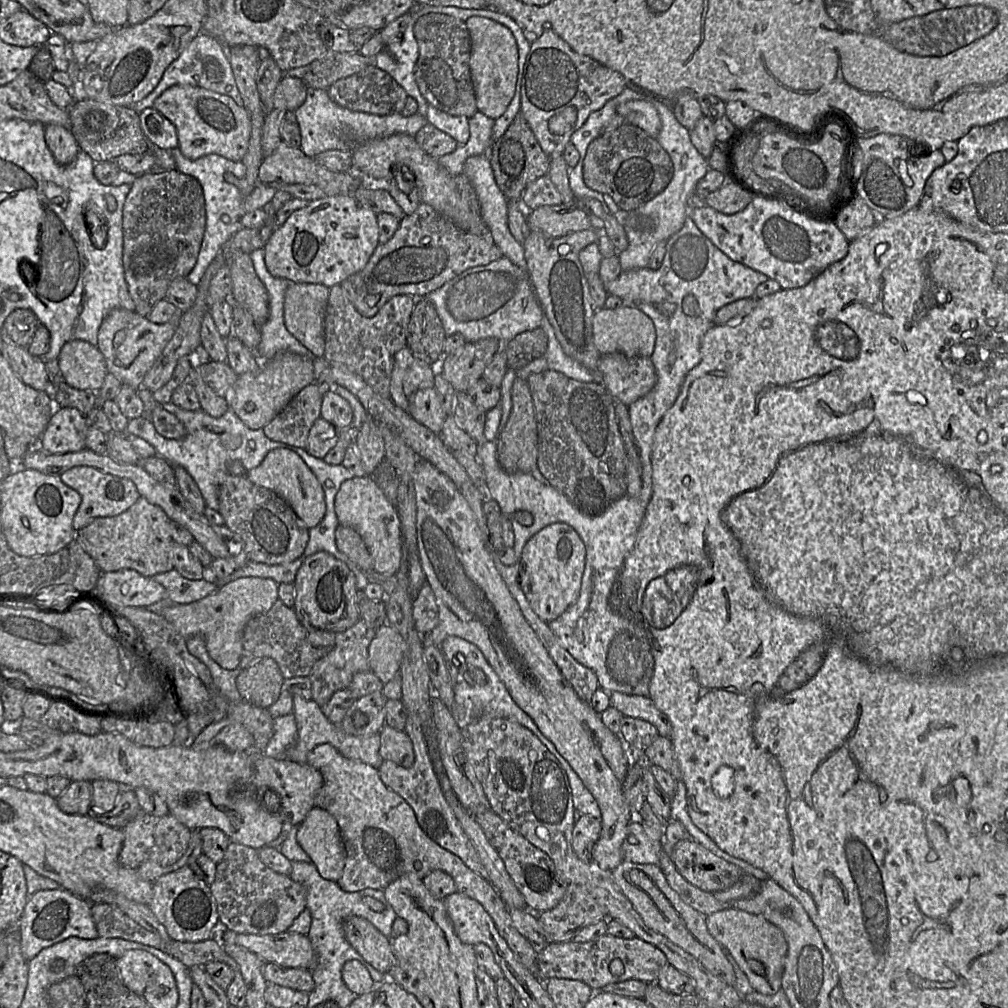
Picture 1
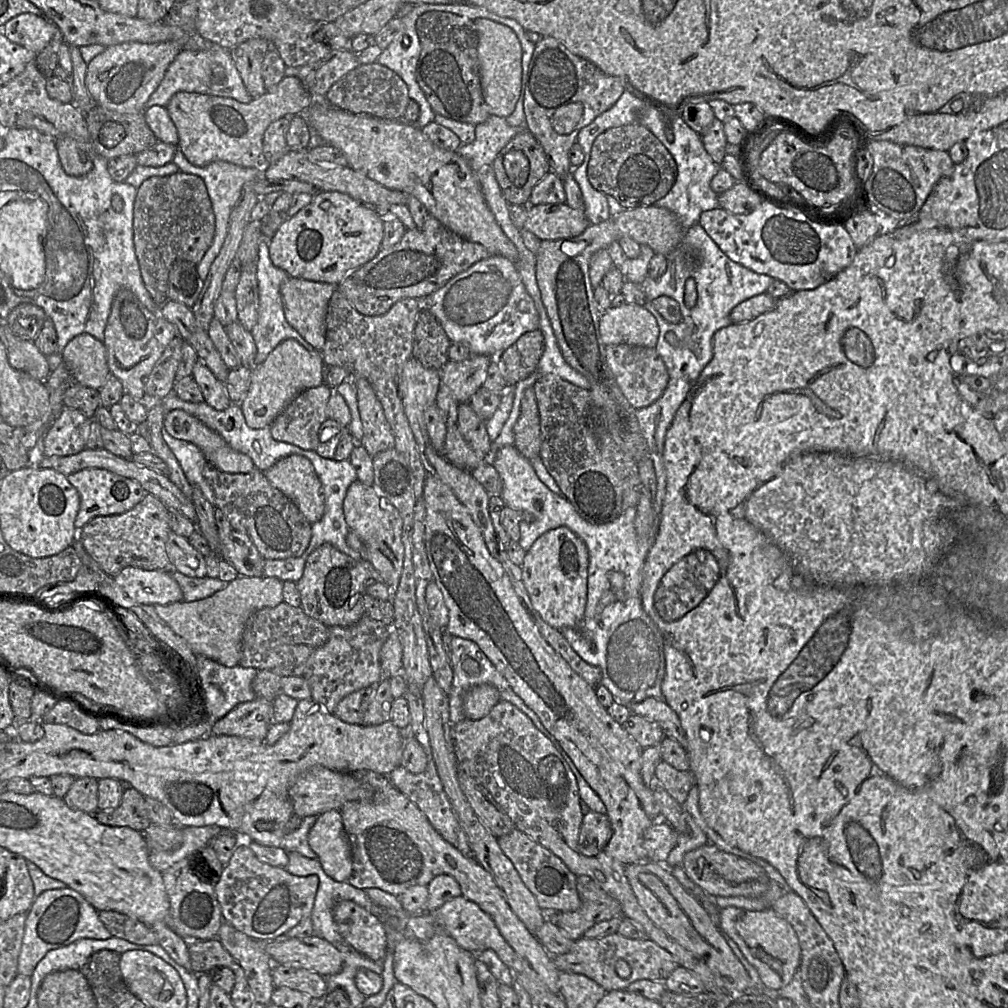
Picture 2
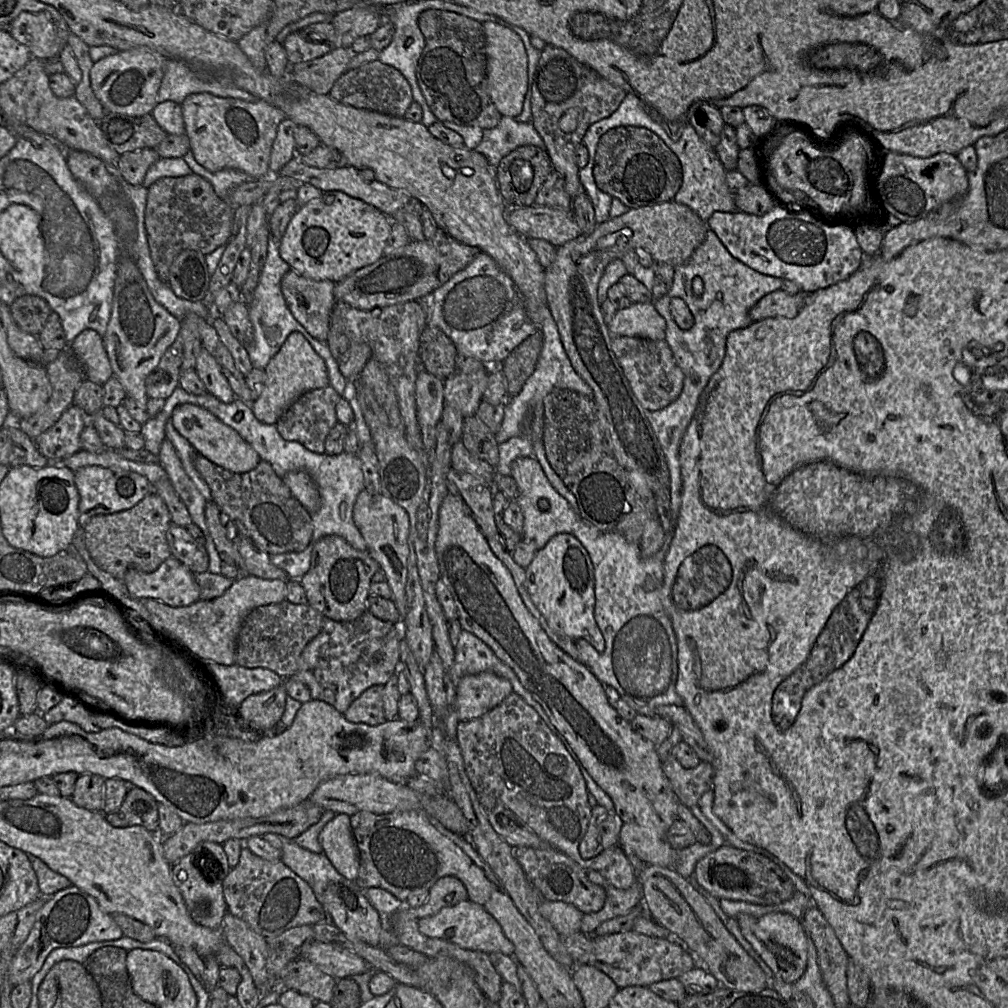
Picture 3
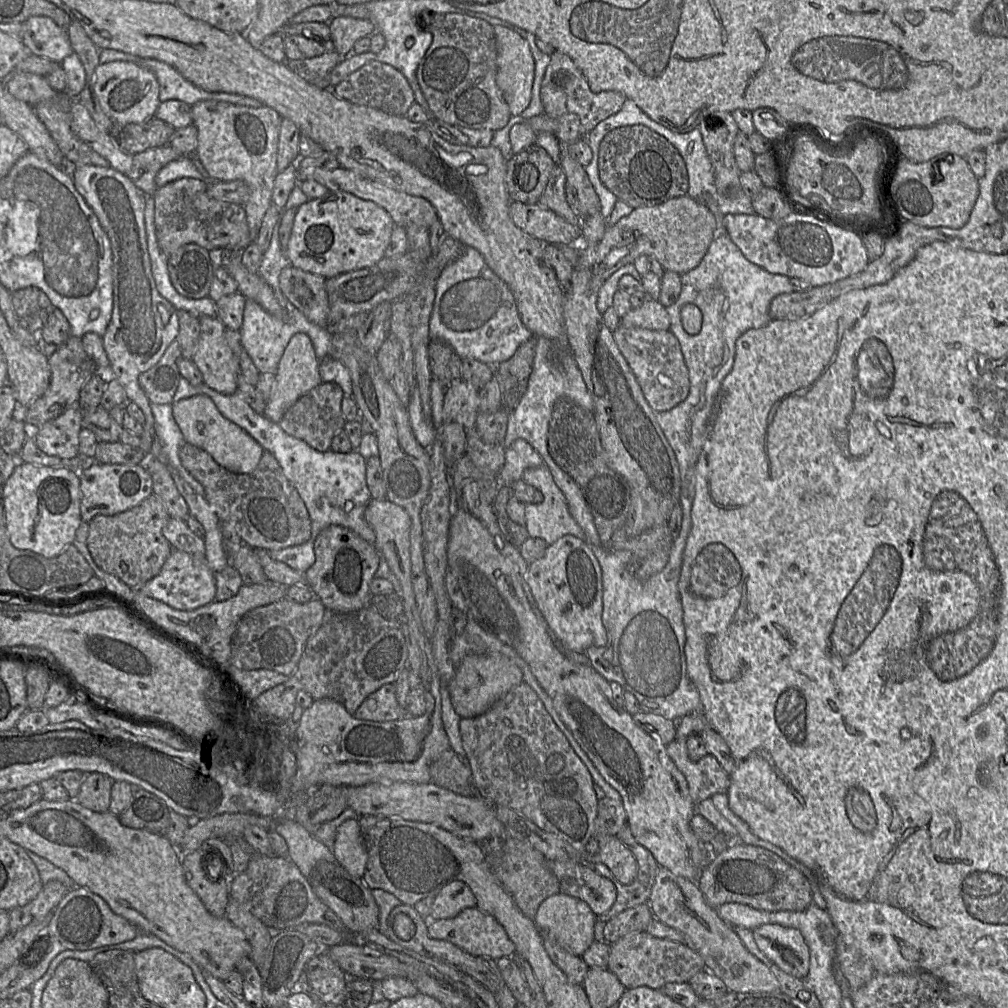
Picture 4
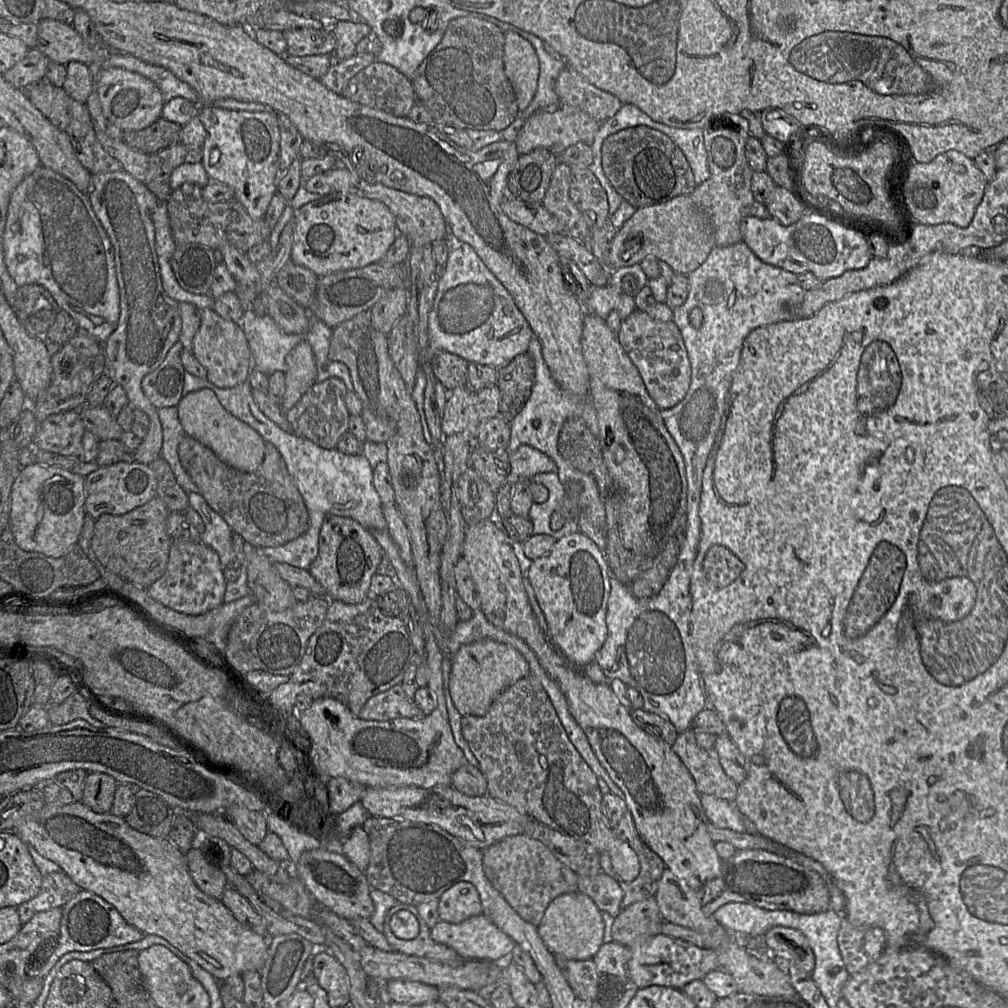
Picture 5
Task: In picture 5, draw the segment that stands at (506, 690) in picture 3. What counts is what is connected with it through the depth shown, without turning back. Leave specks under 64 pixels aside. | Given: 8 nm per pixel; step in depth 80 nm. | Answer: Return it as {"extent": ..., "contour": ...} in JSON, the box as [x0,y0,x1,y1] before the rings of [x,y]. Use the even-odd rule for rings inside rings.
{"extent":[450,639,530,716],"contour":[[[490,639],[463,645],[451,662],[450,695],[462,716],[485,715],[497,695],[530,673],[528,662],[517,649]]]}

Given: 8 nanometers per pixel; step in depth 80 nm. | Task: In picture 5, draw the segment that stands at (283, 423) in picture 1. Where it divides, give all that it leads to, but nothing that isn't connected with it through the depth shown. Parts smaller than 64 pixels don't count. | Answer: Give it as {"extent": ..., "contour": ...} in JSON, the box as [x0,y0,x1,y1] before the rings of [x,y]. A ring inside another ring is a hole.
{"extent":[285,377,350,448],"contour":[[[338,377],[315,382],[285,413],[292,432],[313,441],[322,448],[335,448],[339,438],[348,432],[350,414],[345,404],[347,392],[345,383]]]}

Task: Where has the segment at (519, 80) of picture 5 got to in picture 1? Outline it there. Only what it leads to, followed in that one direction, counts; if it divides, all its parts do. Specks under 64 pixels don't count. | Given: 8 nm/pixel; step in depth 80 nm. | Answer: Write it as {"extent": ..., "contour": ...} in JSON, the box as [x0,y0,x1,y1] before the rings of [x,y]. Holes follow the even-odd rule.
{"extent":[465,16,518,118],"contour":[[[471,16],[465,21],[471,40],[470,74],[479,112],[492,118],[507,110],[516,89],[518,77],[518,48],[511,31],[486,17]]]}

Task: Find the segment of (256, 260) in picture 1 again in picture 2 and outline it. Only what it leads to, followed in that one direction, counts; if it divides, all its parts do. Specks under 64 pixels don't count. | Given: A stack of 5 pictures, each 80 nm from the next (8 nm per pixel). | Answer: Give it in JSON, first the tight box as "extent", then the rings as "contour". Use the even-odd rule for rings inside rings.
{"extent":[251,239,322,365],"contour":[[[263,239],[258,245],[257,257],[257,279],[258,279],[258,312],[257,321],[251,330],[256,346],[256,356],[254,358],[254,365],[261,364],[268,355],[284,340],[293,338],[297,340],[305,349],[312,355],[322,354],[316,350],[312,345],[305,341],[305,339],[288,323],[284,313],[283,298],[281,295],[281,285],[290,276],[286,271],[276,267],[269,256],[269,240]]]}

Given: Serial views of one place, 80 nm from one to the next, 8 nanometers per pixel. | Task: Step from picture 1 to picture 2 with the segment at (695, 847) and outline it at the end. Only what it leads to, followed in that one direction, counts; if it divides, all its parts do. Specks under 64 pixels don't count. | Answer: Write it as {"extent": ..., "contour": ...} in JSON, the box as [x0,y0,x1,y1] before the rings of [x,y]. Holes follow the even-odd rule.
{"extent":[681,844,771,897],"contour":[[[706,844],[685,854],[681,868],[687,877],[713,896],[759,897],[770,887],[771,880],[759,865],[734,854],[720,850],[713,844]]]}

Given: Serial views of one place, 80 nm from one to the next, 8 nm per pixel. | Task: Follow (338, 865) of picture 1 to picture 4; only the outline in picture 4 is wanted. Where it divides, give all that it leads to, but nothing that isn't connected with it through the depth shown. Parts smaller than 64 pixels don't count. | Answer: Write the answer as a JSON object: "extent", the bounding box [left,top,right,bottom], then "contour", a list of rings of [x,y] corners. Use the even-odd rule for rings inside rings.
{"extent":[332,819,367,878],"contour":[[[348,819],[338,827],[332,852],[336,862],[351,876],[362,878],[367,863],[367,850],[358,819]]]}

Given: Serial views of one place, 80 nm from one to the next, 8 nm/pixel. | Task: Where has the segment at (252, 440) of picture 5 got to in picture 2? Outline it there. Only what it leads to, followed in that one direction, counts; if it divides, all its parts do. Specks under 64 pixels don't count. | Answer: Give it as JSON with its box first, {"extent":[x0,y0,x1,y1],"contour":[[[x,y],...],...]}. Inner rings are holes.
{"extent":[163,410,255,473],"contour":[[[184,410],[166,412],[163,428],[176,439],[195,444],[207,462],[227,473],[250,473],[255,468],[252,459],[231,448],[214,430]]]}

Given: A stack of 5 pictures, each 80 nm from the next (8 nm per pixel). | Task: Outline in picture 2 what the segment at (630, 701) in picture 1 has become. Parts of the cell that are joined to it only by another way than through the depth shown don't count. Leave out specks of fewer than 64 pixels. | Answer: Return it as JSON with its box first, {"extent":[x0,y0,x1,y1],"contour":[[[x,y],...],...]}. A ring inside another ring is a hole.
{"extent":[628,698,687,747],"contour":[[[647,698],[641,702],[628,705],[632,715],[639,715],[647,720],[657,722],[665,737],[687,747],[687,738],[677,713],[663,700]]]}

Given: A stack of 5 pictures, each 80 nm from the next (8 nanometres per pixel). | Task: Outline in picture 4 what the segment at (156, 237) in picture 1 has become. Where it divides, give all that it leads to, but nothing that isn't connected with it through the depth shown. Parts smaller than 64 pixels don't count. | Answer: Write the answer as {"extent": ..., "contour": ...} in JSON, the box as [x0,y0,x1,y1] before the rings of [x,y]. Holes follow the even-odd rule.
{"extent":[153,178,253,257],"contour":[[[181,178],[158,187],[153,193],[157,243],[166,257],[186,244],[196,244],[207,251],[222,249],[241,253],[253,243],[244,207],[210,198],[207,188],[206,181]]]}

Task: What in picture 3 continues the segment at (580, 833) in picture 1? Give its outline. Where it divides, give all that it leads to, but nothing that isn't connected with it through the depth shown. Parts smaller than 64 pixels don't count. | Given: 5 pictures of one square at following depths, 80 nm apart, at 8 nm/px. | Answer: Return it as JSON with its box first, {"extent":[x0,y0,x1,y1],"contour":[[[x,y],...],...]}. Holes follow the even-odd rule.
{"extent":[579,806,622,858],"contour":[[[593,806],[587,832],[579,845],[581,856],[592,858],[606,848],[617,845],[621,826],[622,821],[614,809]]]}

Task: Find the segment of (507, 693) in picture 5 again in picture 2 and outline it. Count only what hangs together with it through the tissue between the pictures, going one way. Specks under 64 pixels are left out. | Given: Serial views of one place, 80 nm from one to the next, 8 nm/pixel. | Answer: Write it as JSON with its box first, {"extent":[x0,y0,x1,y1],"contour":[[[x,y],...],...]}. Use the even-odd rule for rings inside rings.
{"extent":[453,700,725,991],"contour":[[[501,700],[481,719],[463,719],[453,726],[457,766],[465,768],[487,789],[491,797],[512,819],[517,830],[549,849],[577,876],[589,876],[602,890],[618,900],[622,916],[640,924],[648,939],[670,952],[679,966],[700,978],[705,991],[725,991],[706,963],[687,951],[658,928],[639,905],[625,875],[626,865],[602,850],[593,857],[582,855],[577,848],[580,827],[587,806],[582,802],[577,779],[569,764],[556,748],[514,704]]]}

